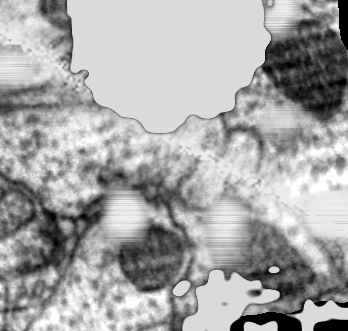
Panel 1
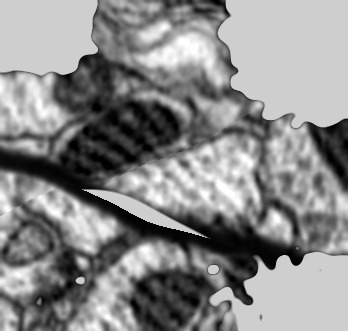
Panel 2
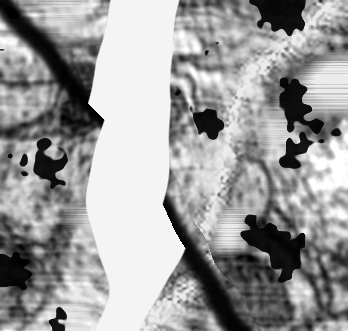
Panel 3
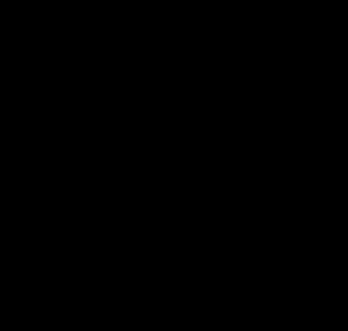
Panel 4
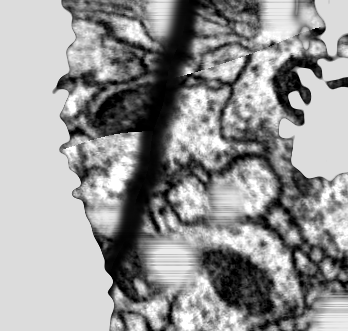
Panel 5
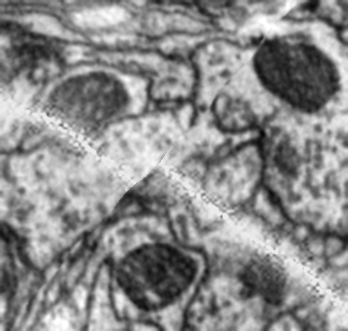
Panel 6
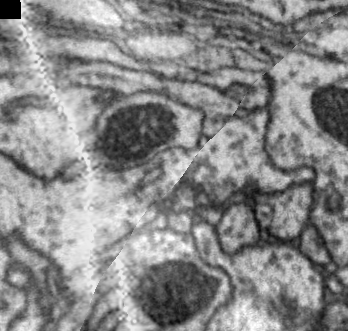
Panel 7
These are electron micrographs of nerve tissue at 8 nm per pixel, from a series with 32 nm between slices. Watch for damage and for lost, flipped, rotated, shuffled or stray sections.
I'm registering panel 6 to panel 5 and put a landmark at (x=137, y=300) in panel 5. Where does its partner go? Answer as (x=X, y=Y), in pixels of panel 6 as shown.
(x=148, y=310)

